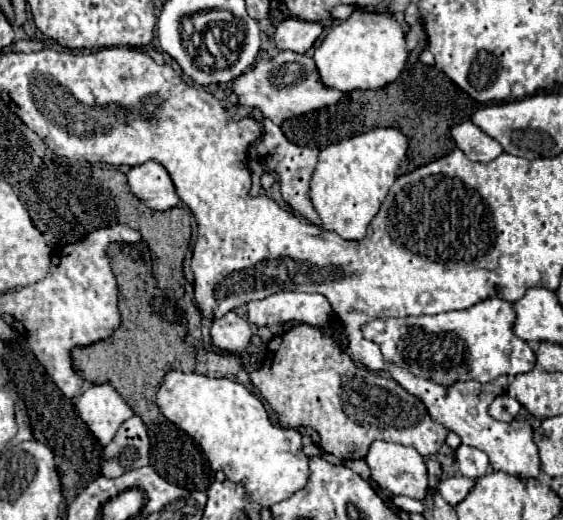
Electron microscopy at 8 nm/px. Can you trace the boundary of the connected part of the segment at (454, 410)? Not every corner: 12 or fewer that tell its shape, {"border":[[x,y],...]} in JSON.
{"border":[[387,371],[437,423],[485,451],[493,471],[539,475],[531,421],[489,415],[507,375],[439,385]]}

